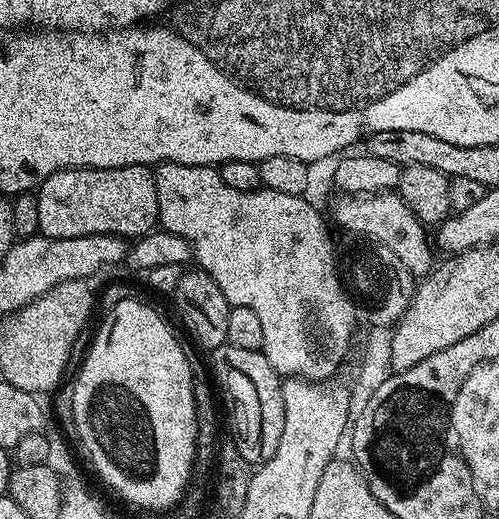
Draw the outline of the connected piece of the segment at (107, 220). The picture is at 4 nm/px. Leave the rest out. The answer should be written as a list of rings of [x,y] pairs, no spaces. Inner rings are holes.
[[[148,164],[118,168],[64,168],[47,177],[35,195],[39,208],[40,235],[51,238],[119,236],[136,238],[154,231],[159,224],[159,194],[155,194],[154,169]]]

